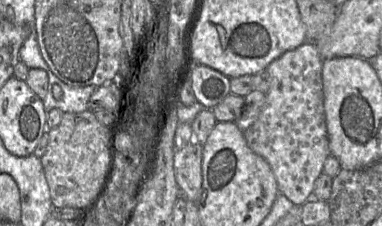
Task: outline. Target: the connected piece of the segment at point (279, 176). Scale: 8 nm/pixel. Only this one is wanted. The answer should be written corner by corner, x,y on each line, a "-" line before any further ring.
307,40
273,60
266,67
270,75
270,87
265,93
264,106
257,120
243,131
248,146
269,163
277,180
278,191
294,205
302,206
313,197
315,181
323,172
324,162
331,153
324,112
322,65
323,59
317,44

